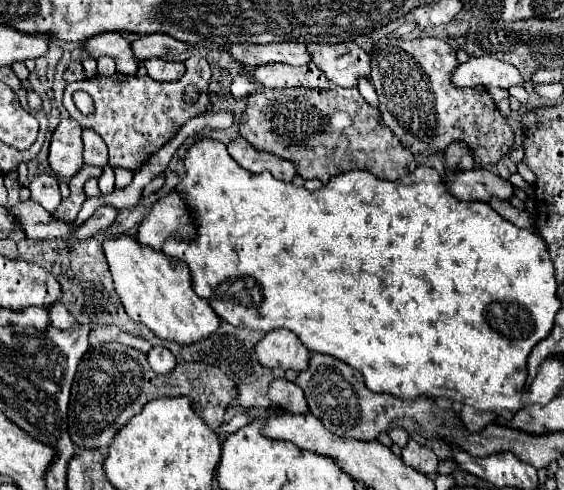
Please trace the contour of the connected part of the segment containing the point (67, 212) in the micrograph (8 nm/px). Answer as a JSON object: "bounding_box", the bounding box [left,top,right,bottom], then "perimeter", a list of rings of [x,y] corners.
{"bounding_box":[52,165,102,223],"perimeter":[[[84,165],[82,171],[70,179],[70,197],[68,199],[62,199],[58,211],[52,213],[52,217],[64,221],[64,223],[72,223],[78,215],[78,211],[82,209],[82,203],[86,201],[86,195],[84,195],[84,183],[90,179],[90,177],[100,177],[102,175],[102,167],[94,167],[94,165]]]}

